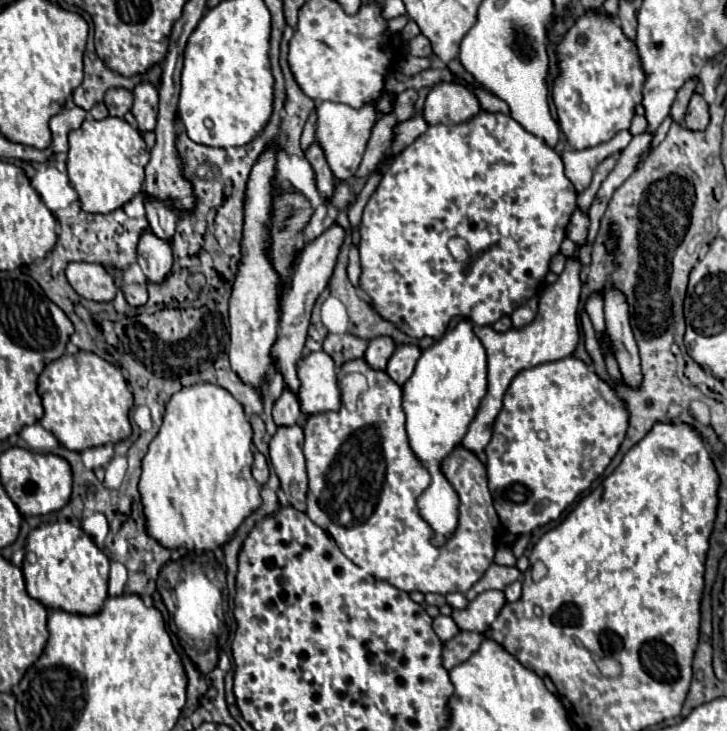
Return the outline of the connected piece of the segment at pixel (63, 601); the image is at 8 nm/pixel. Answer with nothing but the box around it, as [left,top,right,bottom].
[22,521,110,615]

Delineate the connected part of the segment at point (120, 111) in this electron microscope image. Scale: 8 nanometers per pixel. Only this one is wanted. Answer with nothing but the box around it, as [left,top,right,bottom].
[104,89,132,117]

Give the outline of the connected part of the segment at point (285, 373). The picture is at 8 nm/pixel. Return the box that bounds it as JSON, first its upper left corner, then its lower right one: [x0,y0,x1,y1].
[270,225,344,395]

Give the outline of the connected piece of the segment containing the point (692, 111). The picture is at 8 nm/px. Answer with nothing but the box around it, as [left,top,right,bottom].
[686,93,710,131]

